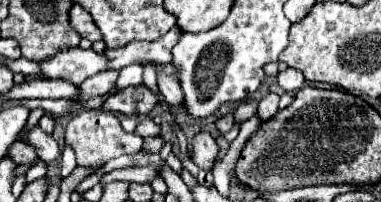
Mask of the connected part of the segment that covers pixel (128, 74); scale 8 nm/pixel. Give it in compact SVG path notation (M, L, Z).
M125 66L119 72L119 80L117 80L117 88L127 88L127 86L139 86L143 84L143 70L139 66Z

